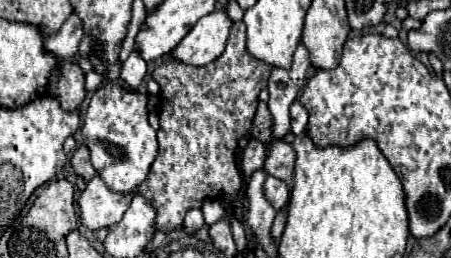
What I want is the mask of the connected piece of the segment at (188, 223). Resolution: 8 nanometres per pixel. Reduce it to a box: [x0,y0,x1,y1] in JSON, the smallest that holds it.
[184,210,206,236]

